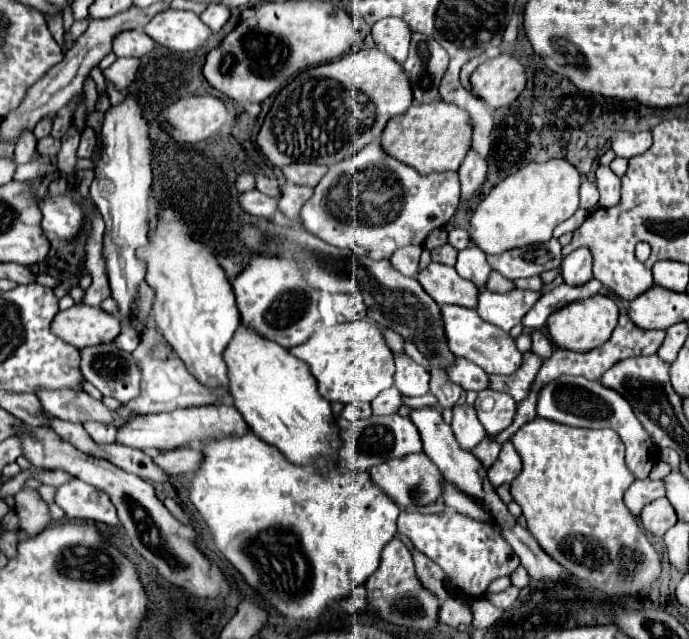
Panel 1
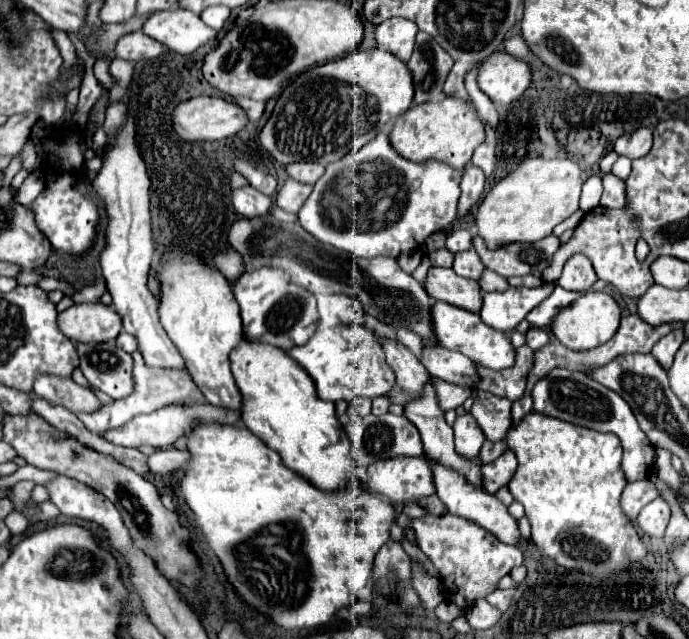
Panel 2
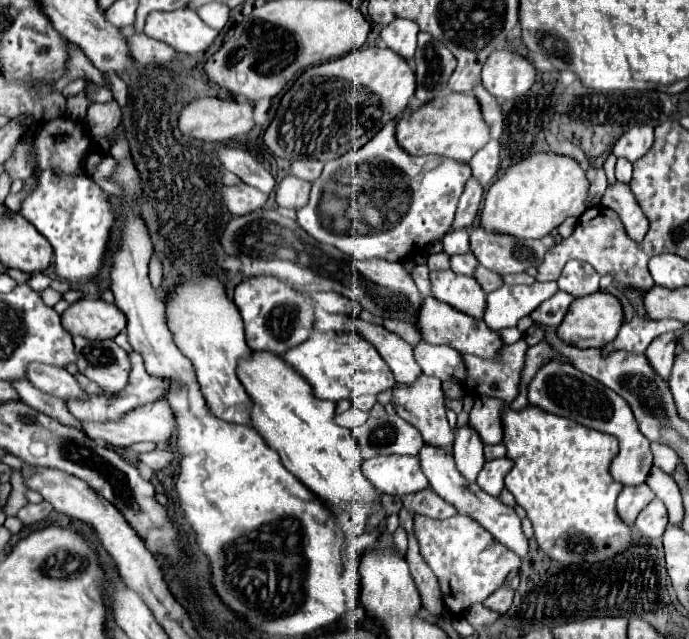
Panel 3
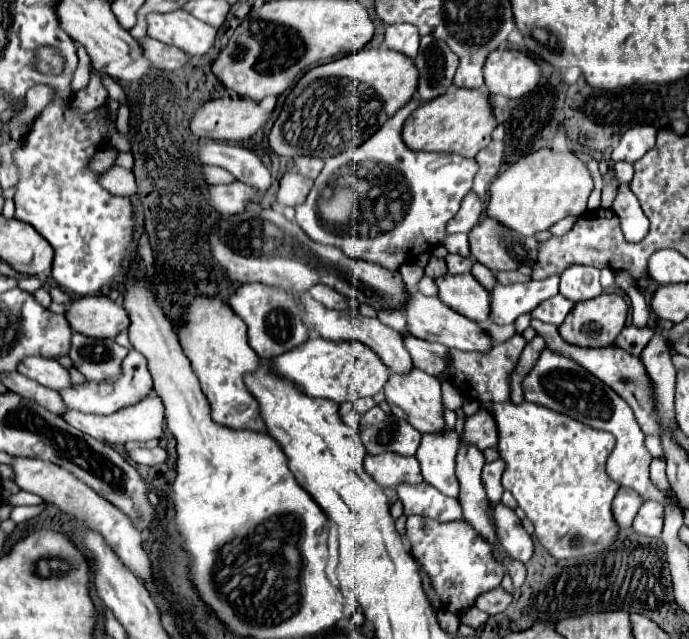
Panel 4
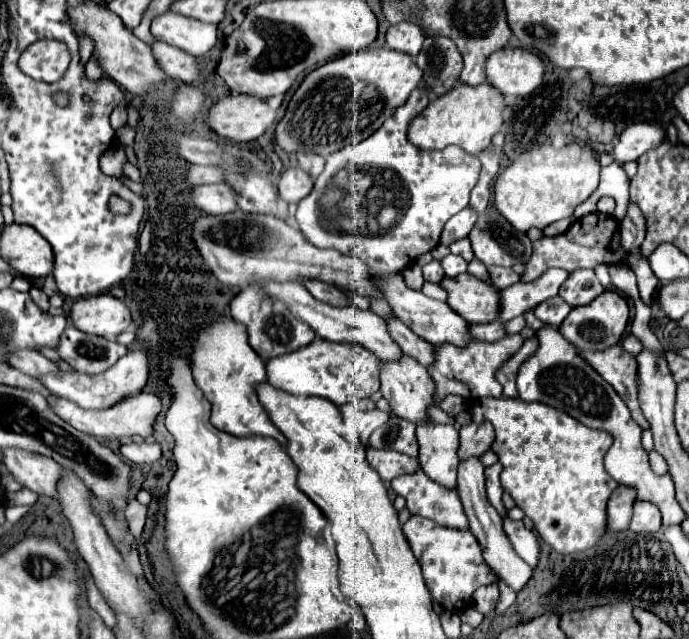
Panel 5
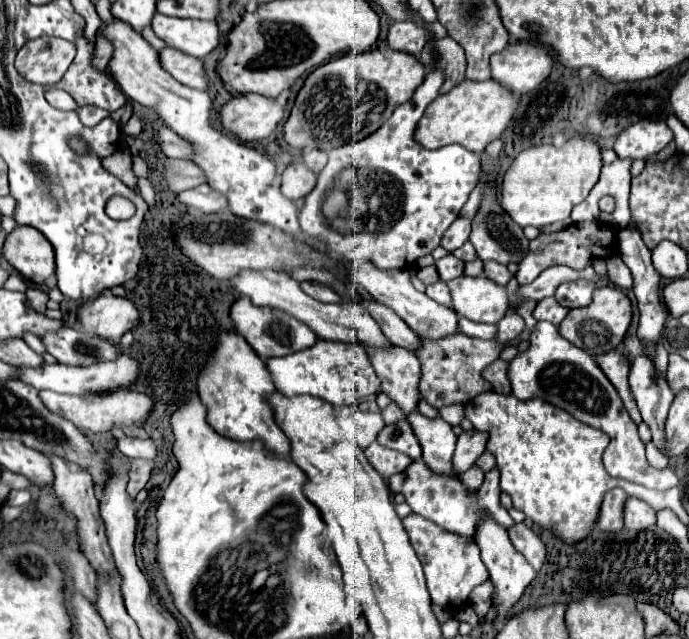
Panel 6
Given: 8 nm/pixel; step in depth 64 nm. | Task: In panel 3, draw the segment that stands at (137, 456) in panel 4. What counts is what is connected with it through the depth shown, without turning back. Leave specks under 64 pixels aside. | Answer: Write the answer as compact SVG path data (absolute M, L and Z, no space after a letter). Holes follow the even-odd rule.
M156 448L152 452L138 454L138 462L150 466L152 470L160 470L160 468L168 466L172 460L174 460L174 454L170 450L160 450L160 448Z

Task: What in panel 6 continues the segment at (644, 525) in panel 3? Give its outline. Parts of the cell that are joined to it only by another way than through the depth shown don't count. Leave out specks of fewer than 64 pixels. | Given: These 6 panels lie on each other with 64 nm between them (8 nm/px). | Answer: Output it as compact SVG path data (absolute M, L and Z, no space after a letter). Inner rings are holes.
M630 496L624 504L624 526L628 530L650 530L656 524L656 510L644 500Z

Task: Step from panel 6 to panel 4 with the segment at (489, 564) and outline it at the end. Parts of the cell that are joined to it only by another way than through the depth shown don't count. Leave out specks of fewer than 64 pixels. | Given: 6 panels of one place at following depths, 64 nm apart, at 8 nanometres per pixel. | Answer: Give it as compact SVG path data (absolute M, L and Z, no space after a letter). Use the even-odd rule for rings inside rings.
M460 446L458 456L456 456L456 476L458 476L458 482L460 482L460 496L458 496L458 500L460 500L462 510L464 510L464 520L490 544L492 556L506 566L506 574L512 578L514 588L518 589L524 584L524 580L526 580L526 566L524 566L520 560L512 558L512 556L504 550L504 546L502 546L502 542L500 542L500 538L498 538L496 524L494 524L494 516L492 516L492 504L490 504L490 500L488 500L488 496L486 496L484 484L482 484L482 478L480 478L482 466L484 466L484 456L482 456L480 450L474 450L474 446L470 446L470 448L468 448L468 446Z

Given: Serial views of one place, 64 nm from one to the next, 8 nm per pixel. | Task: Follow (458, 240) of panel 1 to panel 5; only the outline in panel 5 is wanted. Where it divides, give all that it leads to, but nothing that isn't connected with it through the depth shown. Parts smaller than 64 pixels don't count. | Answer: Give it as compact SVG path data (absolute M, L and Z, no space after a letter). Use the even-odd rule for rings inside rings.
M462 238L460 242L454 242L454 244L450 246L450 250L452 250L452 254L462 256L466 262L470 262L470 260L474 258L474 254L472 254L472 246L470 246L468 238Z

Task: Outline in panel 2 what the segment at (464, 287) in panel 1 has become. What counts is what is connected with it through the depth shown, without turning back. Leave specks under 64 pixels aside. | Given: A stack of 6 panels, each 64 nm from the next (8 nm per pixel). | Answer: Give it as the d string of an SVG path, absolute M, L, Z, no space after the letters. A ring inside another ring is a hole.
M430 268L426 278L426 292L434 300L444 300L474 314L480 312L482 292L478 282L460 278L452 268Z

